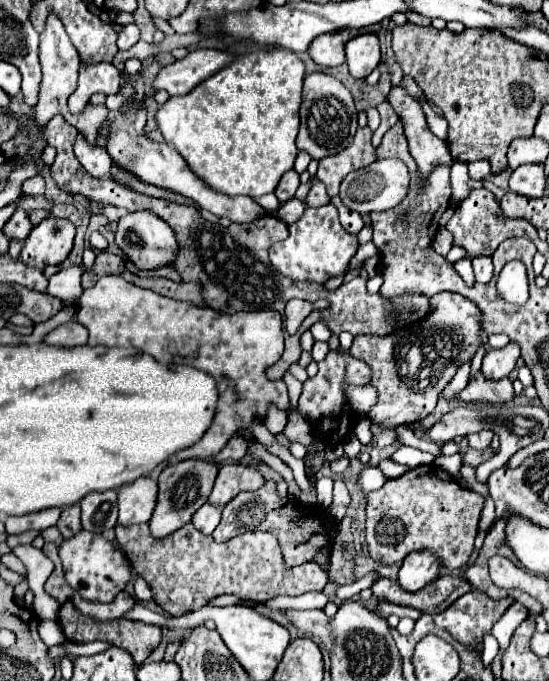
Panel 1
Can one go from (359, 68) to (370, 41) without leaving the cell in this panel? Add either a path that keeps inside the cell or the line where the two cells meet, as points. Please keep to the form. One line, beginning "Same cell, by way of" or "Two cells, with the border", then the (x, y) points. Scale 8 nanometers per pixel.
Same cell, by way of (367, 55)

